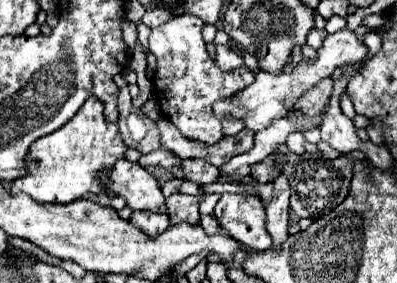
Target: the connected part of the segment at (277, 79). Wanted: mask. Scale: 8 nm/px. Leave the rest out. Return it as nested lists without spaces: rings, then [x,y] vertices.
[[[344,28],[344,30],[340,30],[336,34],[328,34],[324,38],[322,46],[316,52],[318,54],[316,54],[314,60],[304,60],[304,62],[296,64],[290,74],[284,74],[284,72],[270,74],[270,72],[260,70],[256,74],[256,80],[248,88],[244,88],[236,96],[230,96],[230,98],[220,100],[220,102],[214,104],[216,116],[218,118],[224,118],[228,114],[232,118],[240,118],[240,120],[244,120],[246,128],[250,128],[252,132],[258,132],[258,130],[270,126],[274,120],[286,116],[292,110],[292,106],[296,104],[296,100],[304,92],[308,92],[320,80],[328,78],[338,66],[342,66],[344,62],[352,62],[352,60],[360,60],[360,58],[368,56],[368,46],[364,42],[360,42],[360,38],[356,36],[354,30]]]

